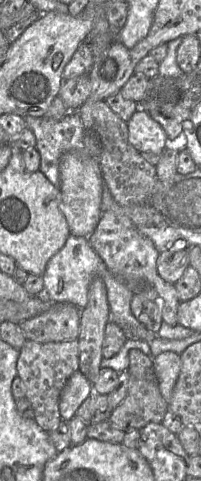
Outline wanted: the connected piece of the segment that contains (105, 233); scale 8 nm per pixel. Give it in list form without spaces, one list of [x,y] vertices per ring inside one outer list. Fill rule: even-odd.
[[[112,211],[101,213],[97,227],[87,238],[88,243],[105,263],[109,272],[134,295],[141,295],[154,301],[159,307],[162,319],[171,326],[177,324],[179,299],[174,284],[162,279],[157,270],[159,252],[153,242],[144,236],[125,215]]]

